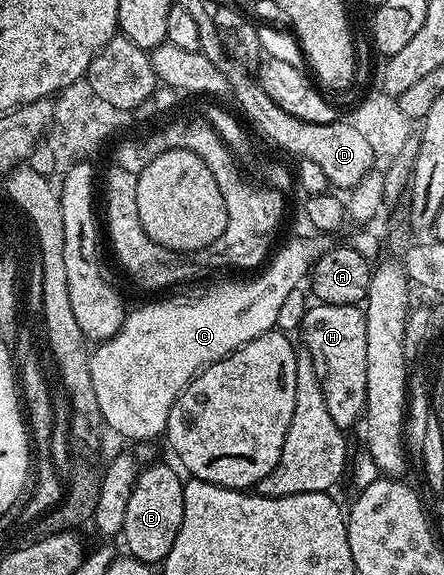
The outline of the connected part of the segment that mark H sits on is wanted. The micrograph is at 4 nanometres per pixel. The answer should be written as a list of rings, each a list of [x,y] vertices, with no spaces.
[[[312,303],[301,325],[306,355],[313,362],[313,370],[323,387],[325,406],[333,422],[344,430],[361,420],[365,412],[365,322],[367,313],[358,304],[333,306]]]

